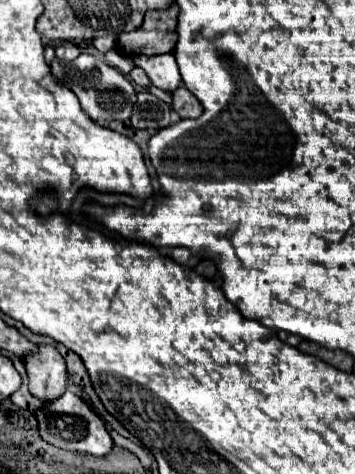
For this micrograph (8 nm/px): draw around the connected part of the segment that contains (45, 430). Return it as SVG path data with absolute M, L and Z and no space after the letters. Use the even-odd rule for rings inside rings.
M70 390L64 392L62 398L50 402L48 412L38 412L36 420L38 420L40 436L62 450L74 450L74 452L84 452L92 456L106 456L114 446L114 440L106 430L104 420L94 412L92 406L88 406L80 396L76 396Z

